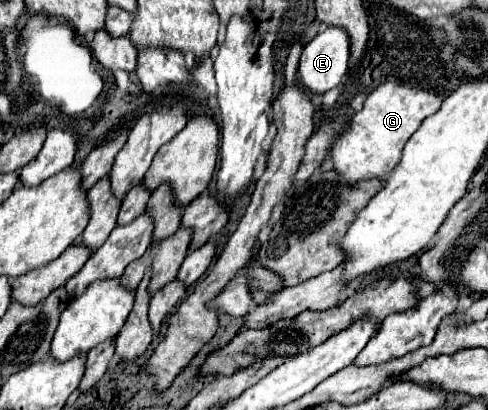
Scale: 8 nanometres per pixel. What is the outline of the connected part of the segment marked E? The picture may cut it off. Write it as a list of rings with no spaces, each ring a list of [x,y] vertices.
[[[328,26],[324,32],[320,32],[312,42],[308,42],[300,56],[300,82],[304,88],[324,94],[326,90],[338,86],[344,76],[350,72],[350,36],[340,26]]]

